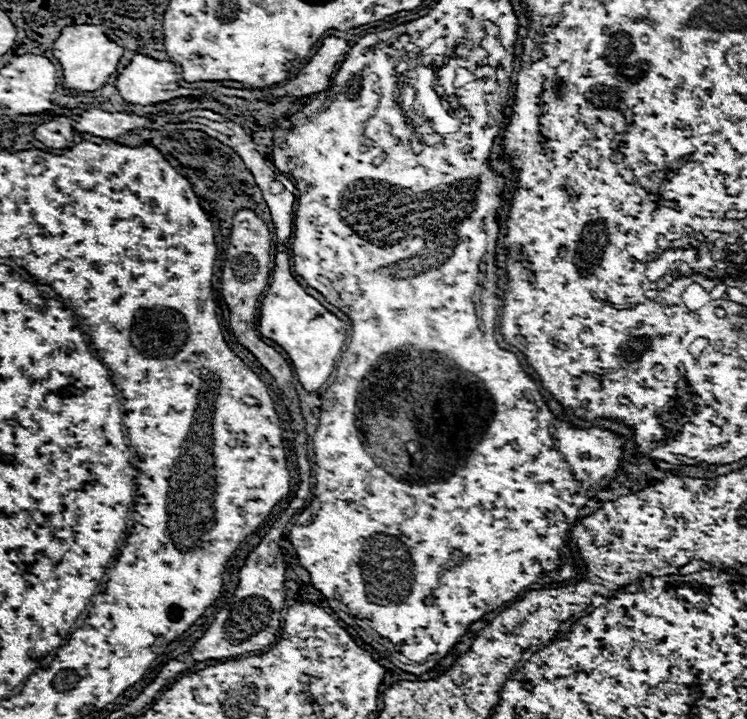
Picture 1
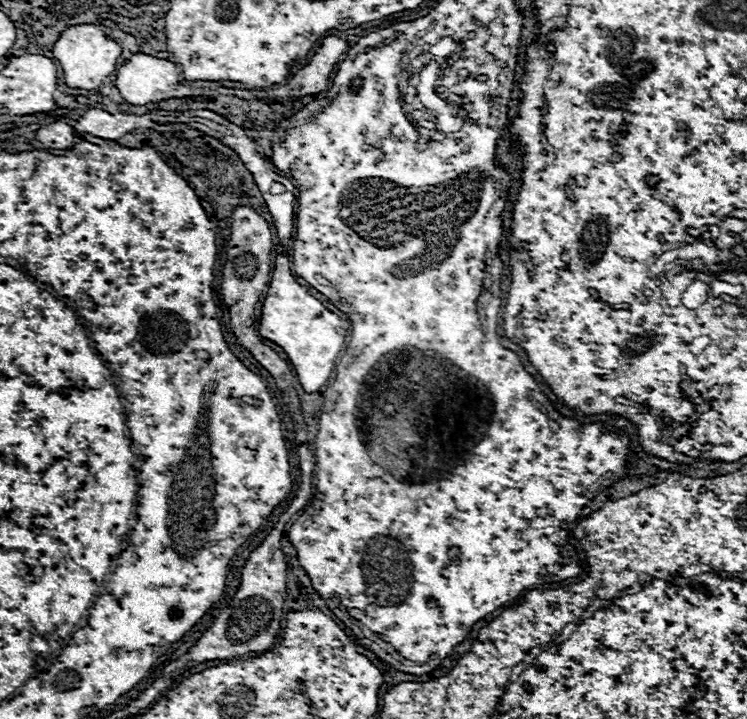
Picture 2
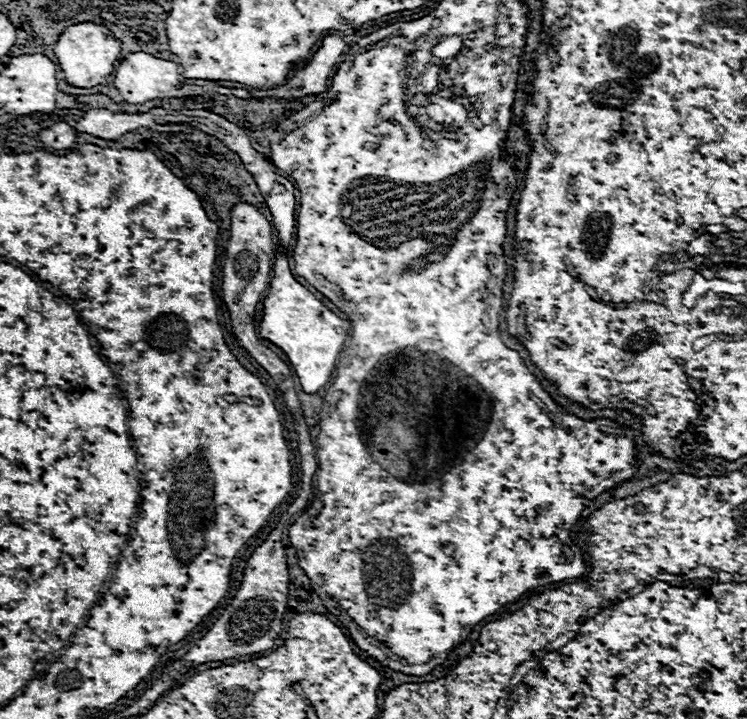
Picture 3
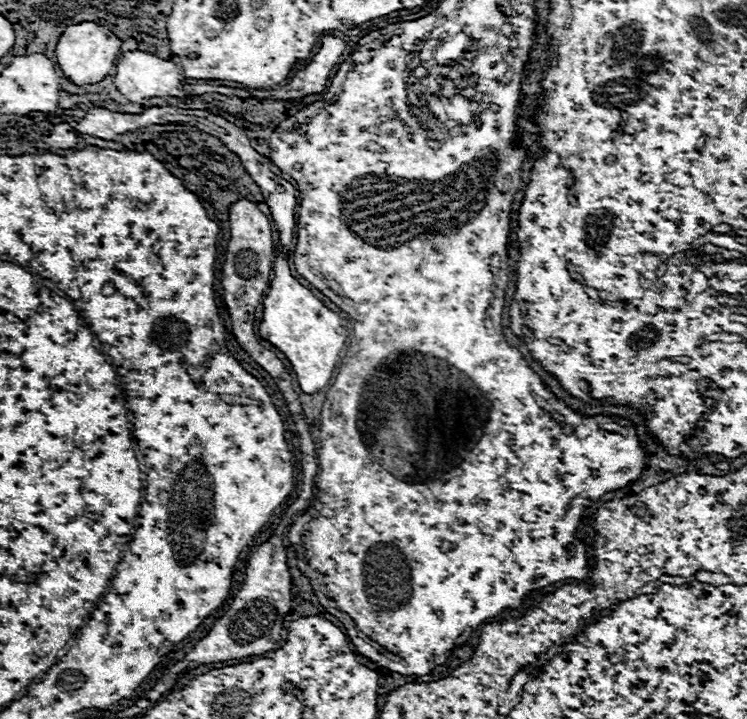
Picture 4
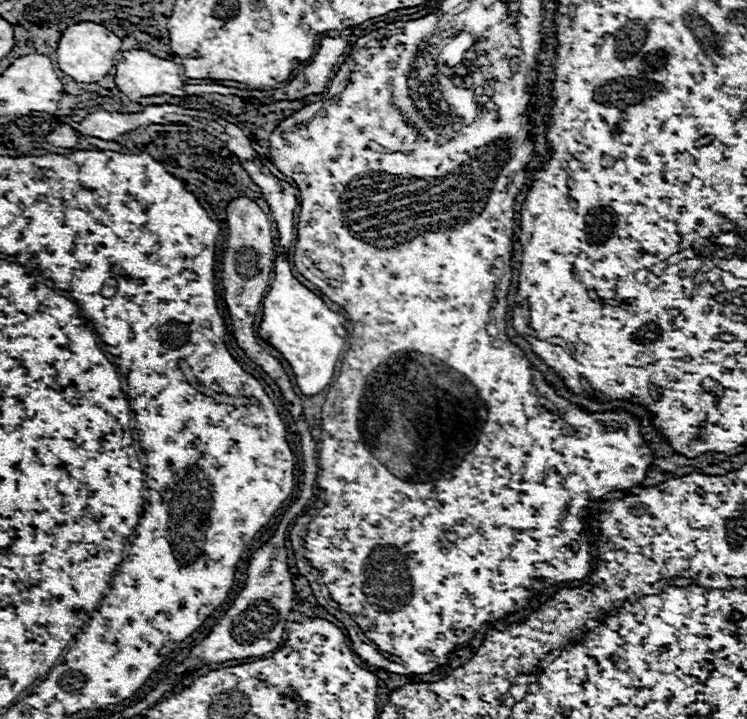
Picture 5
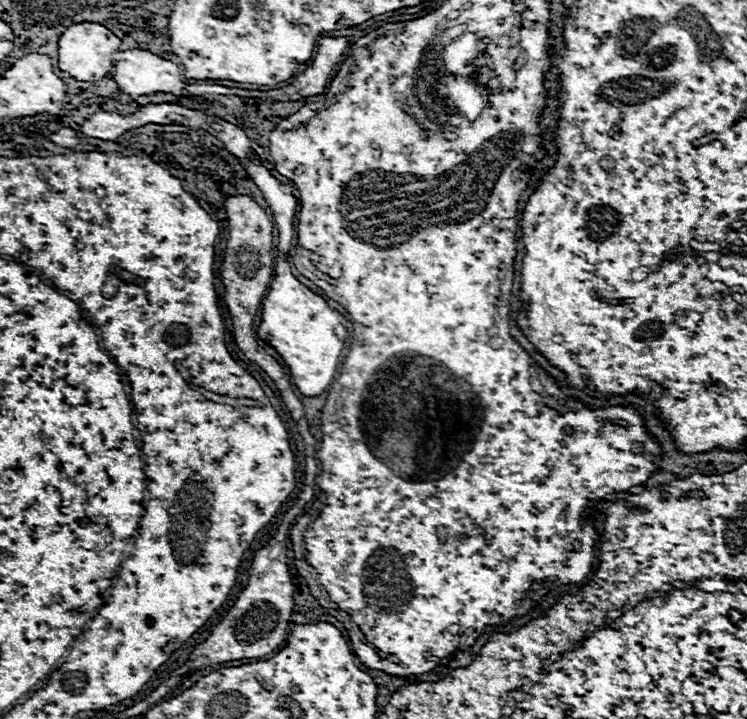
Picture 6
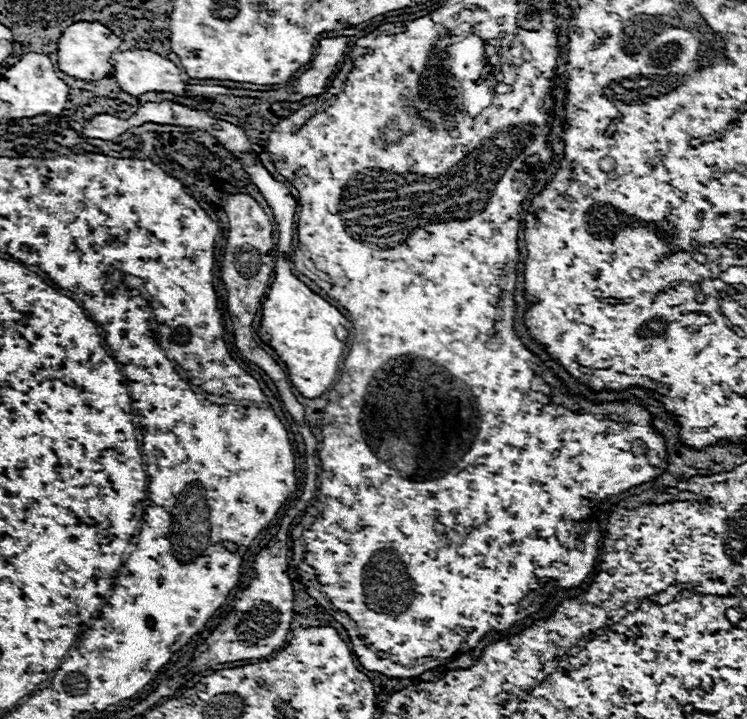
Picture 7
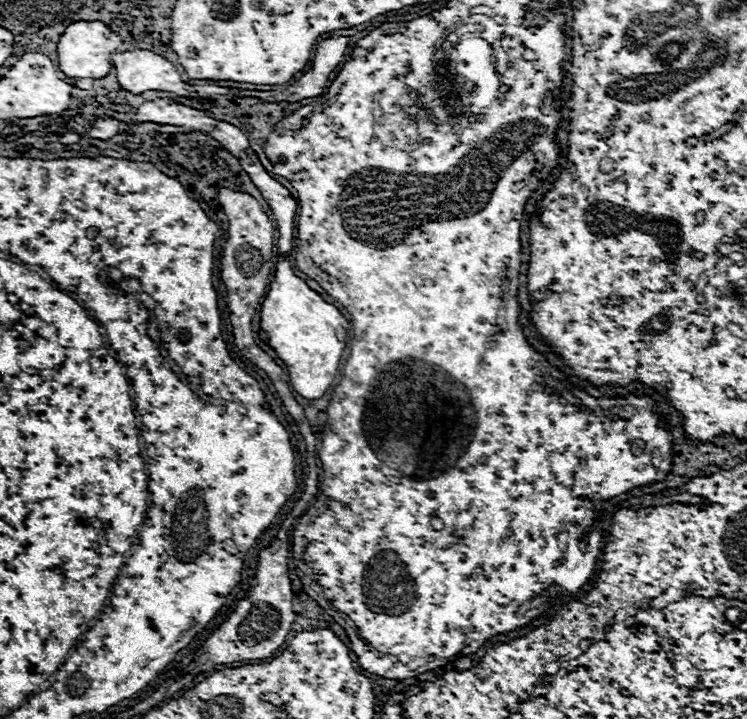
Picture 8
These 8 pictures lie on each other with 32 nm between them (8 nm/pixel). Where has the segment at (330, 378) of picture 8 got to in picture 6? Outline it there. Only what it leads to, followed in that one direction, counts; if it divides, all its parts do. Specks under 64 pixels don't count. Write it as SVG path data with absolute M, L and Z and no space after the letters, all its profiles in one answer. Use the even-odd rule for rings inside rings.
M276 260L274 278L262 302L262 324L258 336L284 358L296 388L304 396L318 396L332 384L344 348L344 342L336 336L334 328L342 322L346 322L342 314L332 310L320 296L292 276L286 260Z

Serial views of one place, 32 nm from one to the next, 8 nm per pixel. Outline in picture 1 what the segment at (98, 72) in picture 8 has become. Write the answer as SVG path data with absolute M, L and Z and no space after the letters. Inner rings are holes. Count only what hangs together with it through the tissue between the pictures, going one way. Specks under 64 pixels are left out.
M80 24L80 26L66 26L60 32L60 36L54 42L52 54L62 66L64 88L72 88L80 92L94 92L94 90L100 90L106 84L106 80L118 70L124 50L122 46L112 42L98 26Z

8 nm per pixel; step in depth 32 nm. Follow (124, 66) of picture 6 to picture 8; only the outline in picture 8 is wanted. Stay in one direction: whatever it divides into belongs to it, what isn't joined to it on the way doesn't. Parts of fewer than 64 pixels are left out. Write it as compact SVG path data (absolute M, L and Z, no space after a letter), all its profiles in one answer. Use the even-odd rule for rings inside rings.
M150 50L118 52L112 56L112 62L116 68L118 84L132 94L160 90L180 96L184 90L186 82L182 82L176 66Z

